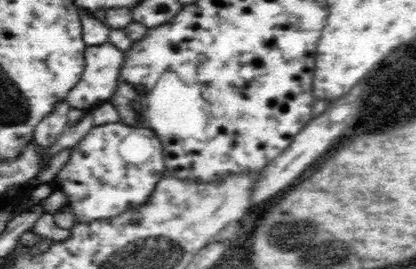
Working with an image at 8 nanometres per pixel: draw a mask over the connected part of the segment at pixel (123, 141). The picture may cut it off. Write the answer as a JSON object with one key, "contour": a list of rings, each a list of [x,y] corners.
{"contour":[[[122,121],[101,126],[95,125],[87,136],[71,149],[70,159],[49,183],[52,184],[53,181],[56,181],[58,187],[54,190],[59,190],[67,195],[66,206],[74,214],[75,222],[119,216],[121,212],[141,206],[145,200],[149,200],[156,184],[166,174],[163,147],[149,128],[123,124]]]}

